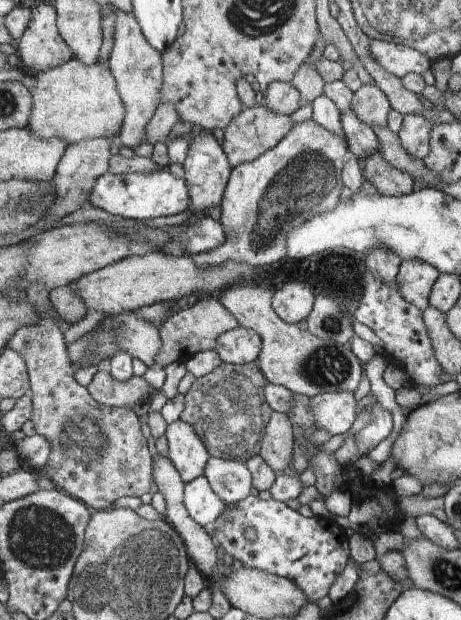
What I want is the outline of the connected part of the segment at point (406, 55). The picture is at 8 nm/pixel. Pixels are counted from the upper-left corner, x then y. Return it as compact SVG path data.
M372 38L369 51L372 58L385 71L400 79L410 73L421 75L431 69L432 63L416 49L411 49L410 46Z

